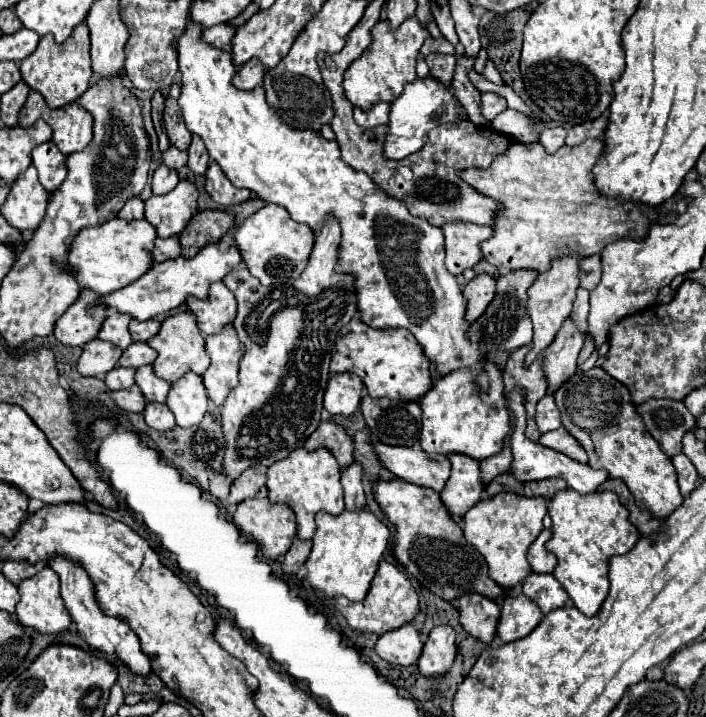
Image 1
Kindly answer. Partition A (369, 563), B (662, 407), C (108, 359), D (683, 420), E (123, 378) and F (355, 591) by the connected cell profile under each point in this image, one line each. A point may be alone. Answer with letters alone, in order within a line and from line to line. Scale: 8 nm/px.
A F
B D
C
E

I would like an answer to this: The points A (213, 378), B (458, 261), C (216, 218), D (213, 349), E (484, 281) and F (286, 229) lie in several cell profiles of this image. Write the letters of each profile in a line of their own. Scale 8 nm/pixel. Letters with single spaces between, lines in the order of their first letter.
A D
B
C
E
F

